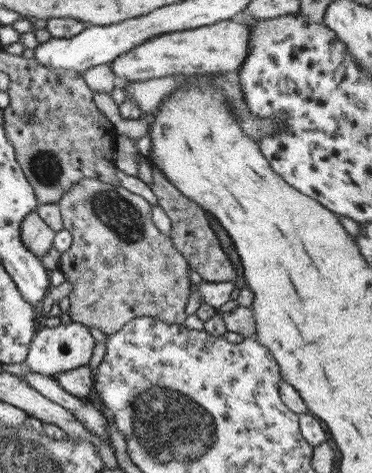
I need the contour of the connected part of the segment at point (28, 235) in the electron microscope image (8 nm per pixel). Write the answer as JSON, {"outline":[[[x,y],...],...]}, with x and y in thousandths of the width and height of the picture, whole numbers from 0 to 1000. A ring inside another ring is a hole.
{"outline":[[[83,446],[54,474],[56,507],[97,543],[118,543],[142,522],[151,490],[102,455]]]}

